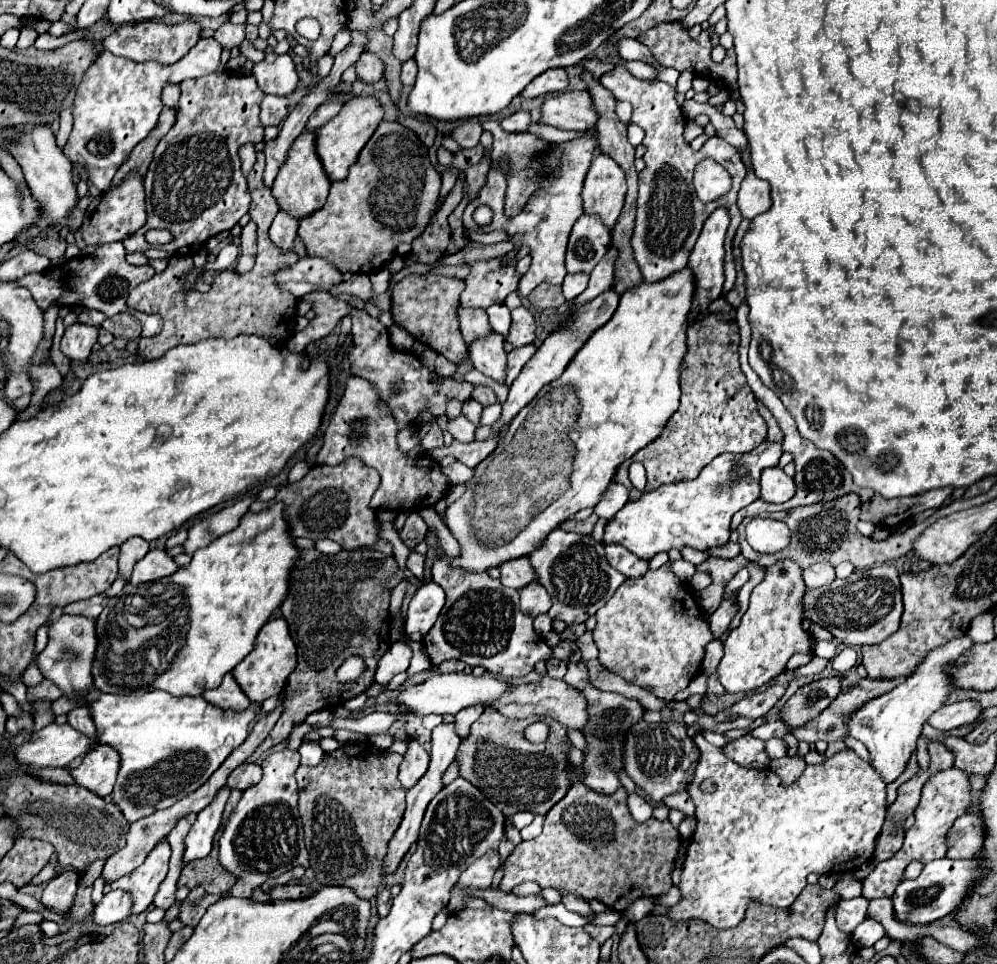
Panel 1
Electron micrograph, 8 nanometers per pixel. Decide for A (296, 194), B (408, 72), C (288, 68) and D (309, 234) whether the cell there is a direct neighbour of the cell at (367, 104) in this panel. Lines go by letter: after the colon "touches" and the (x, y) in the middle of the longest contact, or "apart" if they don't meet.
A: touches (320, 160)
B: apart
C: apart
D: touches (358, 154)

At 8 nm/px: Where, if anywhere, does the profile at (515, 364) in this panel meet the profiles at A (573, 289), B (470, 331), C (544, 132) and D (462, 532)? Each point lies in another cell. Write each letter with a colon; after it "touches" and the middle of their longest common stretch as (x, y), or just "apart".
A: apart
B: apart
C: apart
D: touches (522, 368)

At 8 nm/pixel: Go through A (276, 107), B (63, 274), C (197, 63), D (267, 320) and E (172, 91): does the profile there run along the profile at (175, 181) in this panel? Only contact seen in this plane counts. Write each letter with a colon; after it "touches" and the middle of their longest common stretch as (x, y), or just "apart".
A: touches (259, 111)
B: touches (124, 247)
C: touches (197, 77)
D: touches (250, 194)
E: touches (179, 97)

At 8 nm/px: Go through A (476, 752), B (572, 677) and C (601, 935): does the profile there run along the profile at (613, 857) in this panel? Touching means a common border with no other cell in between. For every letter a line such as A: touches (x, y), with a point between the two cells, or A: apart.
A: touches (559, 801)
B: touches (599, 792)
C: apart

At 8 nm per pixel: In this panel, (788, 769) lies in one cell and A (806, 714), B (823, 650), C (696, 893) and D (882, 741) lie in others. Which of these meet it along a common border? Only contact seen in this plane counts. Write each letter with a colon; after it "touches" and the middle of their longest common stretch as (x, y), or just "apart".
A: apart
B: apart
C: touches (782, 780)
D: apart

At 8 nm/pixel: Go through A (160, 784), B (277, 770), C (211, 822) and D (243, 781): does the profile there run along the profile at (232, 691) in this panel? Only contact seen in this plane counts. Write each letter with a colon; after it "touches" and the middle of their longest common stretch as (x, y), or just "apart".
A: touches (222, 708)
B: apart
C: apart
D: apart

